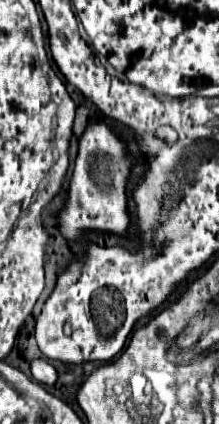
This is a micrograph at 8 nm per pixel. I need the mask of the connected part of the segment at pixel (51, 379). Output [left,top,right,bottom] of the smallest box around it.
[31,358,57,386]

